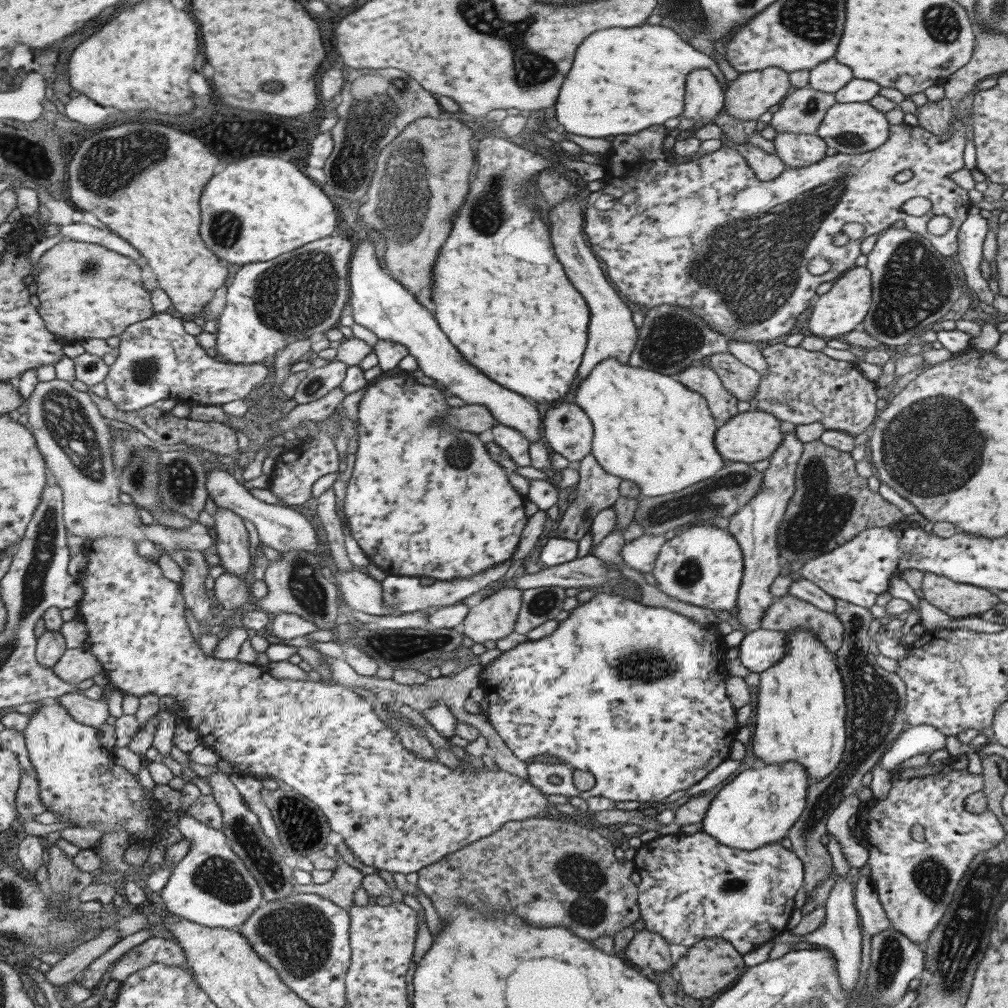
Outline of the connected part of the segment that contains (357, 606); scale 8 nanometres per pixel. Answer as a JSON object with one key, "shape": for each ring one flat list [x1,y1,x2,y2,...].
{"shape":[[352,568,350,572,335,572,333,582,337,582,337,590,341,594,341,598,347,603,352,611,361,612,363,614,371,614,371,616,389,616,399,615,393,609,387,609,381,601,381,584,369,577,363,569]]}

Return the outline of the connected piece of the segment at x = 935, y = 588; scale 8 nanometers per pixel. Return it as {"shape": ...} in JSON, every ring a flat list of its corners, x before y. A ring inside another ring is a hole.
{"shape":[[923,572,920,590,923,600,950,618,988,616,1000,601,992,590,955,583,943,576]]}

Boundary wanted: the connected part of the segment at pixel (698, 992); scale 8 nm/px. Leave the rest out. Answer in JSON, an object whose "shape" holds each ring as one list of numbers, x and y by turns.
{"shape":[[712,936,711,938,704,938,699,942,696,942,693,946,687,948,683,953,684,957,679,957,674,963,674,967,679,972,679,983,683,992,691,998,707,998,713,996,715,992,721,992,723,989,727,989,745,970,742,955,740,955,735,948,731,946,726,940]]}

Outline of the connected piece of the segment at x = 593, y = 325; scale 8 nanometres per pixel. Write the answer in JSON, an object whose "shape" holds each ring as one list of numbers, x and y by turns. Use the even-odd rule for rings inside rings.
{"shape":[[573,195,573,197,567,197,565,201,557,203,549,211,548,220,551,223,549,232,555,258,563,266,567,280,583,296,589,311,587,344,579,366,576,368,577,378,583,380,597,363,606,358,614,358,617,362,626,364,633,350,638,330,631,321,630,308,627,307,625,300,616,293,617,290,609,285,609,281,605,280,596,256,583,240,584,234,581,228,583,226,583,217,581,216,583,215,579,211,579,201,577,195]]}

